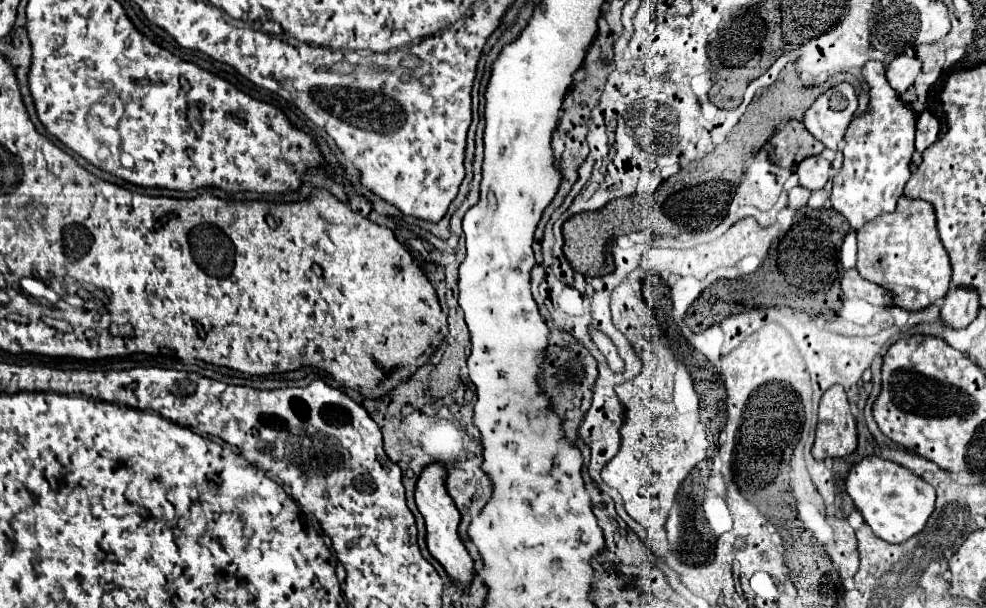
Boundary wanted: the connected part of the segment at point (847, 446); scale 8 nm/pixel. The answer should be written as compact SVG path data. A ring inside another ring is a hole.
M840 385L830 387L822 399L820 399L820 409L818 409L818 427L816 427L816 441L812 447L814 459L822 461L826 457L846 457L856 449L856 421L850 413L846 393Z

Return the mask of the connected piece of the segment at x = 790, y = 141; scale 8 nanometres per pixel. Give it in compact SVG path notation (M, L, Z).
M790 119L780 131L776 131L770 137L770 145L774 147L774 157L770 161L778 167L796 167L806 157L824 151L824 145L818 143L818 139L814 139L796 119Z

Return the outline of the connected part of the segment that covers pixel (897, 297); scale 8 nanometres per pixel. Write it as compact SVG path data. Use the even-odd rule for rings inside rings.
M900 197L894 213L878 215L856 231L858 237L858 273L862 279L886 287L892 305L906 311L920 311L942 299L950 289L952 267L948 253L940 243L936 215L930 203Z

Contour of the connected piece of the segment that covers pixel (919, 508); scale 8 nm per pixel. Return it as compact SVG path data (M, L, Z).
M876 455L862 459L850 469L846 477L846 493L850 495L874 535L888 543L904 543L906 539L920 533L934 511L936 499L934 487L924 479L916 477L910 469L904 469L898 463L890 463Z

